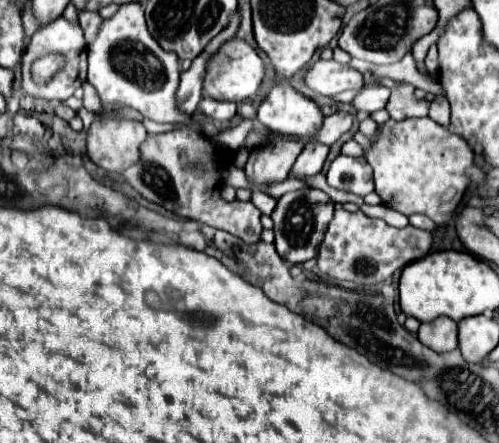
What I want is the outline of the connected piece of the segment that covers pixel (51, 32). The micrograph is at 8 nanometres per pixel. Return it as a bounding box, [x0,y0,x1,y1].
[21,17,87,103]

